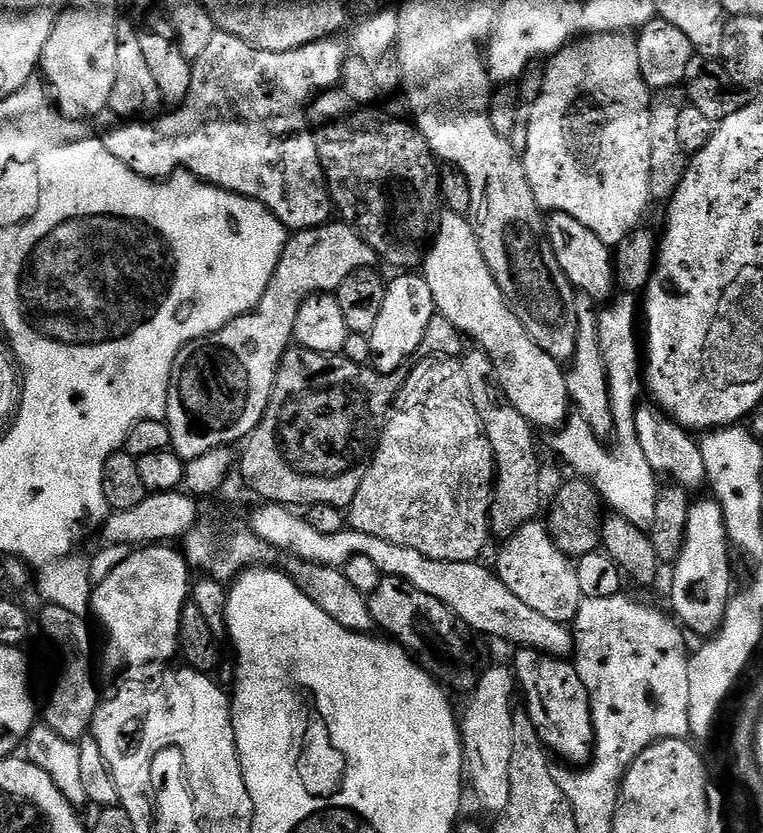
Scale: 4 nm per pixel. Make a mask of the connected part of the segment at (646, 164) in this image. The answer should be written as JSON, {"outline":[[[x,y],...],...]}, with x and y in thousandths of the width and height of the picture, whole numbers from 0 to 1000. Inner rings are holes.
{"outline":[[[822,37],[777,38],[773,43],[761,43],[750,52],[725,62],[713,82],[713,102],[705,122],[692,134],[692,169],[684,180],[684,200],[692,216],[695,228],[702,239],[702,246],[714,256],[735,255],[735,261],[748,268],[761,269],[768,276],[777,279],[790,293],[811,295],[840,273],[839,263],[844,259],[849,245],[855,240],[852,228],[852,127],[856,112],[841,94],[841,84],[836,79],[836,60],[834,43]]]}

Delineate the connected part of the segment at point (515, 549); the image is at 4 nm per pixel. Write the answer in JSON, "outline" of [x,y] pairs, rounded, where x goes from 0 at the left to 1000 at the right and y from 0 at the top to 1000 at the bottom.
{"outline":[[[699,627],[684,631],[659,653],[662,655],[647,676],[647,685],[663,708],[689,723],[689,727],[697,729],[704,737],[740,752],[748,750],[760,736],[760,724],[765,721],[763,703],[758,703],[754,676],[737,665],[731,655],[726,655],[717,628]]]}

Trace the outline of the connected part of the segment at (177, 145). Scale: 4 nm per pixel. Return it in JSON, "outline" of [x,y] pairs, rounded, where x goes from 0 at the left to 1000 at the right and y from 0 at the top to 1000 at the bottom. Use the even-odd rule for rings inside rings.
{"outline":[[[284,37],[283,43],[280,46],[275,46],[275,55],[270,55],[270,60],[265,60],[265,65],[261,70],[254,73],[252,78],[252,92],[249,94],[249,113],[244,113],[244,118],[235,125],[235,127],[227,128],[224,131],[225,134],[219,139],[219,137],[211,138],[208,142],[201,143],[198,146],[152,146],[152,150],[148,151],[147,155],[143,156],[142,160],[135,160],[134,167],[136,174],[139,175],[139,180],[142,184],[147,186],[148,192],[152,193],[153,197],[157,198],[159,202],[170,206],[174,211],[182,214],[189,218],[215,218],[210,216],[215,216],[219,211],[225,211],[229,206],[246,206],[248,212],[256,214],[257,216],[266,218],[267,221],[287,227],[288,229],[303,233],[307,235],[312,235],[318,238],[321,241],[325,240],[337,240],[339,248],[345,251],[345,253],[356,256],[360,264],[366,267],[366,269],[371,269],[374,275],[379,280],[387,281],[387,279],[409,279],[413,274],[423,275],[434,259],[438,259],[438,251],[435,248],[435,242],[430,233],[430,218],[425,215],[425,205],[422,204],[422,199],[419,198],[419,191],[417,190],[417,180],[414,179],[414,172],[412,170],[412,166],[409,164],[409,155],[404,148],[404,132],[410,120],[414,119],[415,115],[422,110],[429,110],[431,108],[439,107],[442,102],[446,101],[446,95],[448,94],[448,84],[451,83],[451,76],[453,74],[453,70],[459,66],[459,58],[455,52],[451,53],[446,49],[446,46],[431,46],[429,48],[418,48],[417,50],[406,50],[401,55],[396,55],[391,60],[375,60],[374,62],[350,62],[349,60],[338,60],[333,55],[328,55],[322,50],[317,50],[317,46],[307,46],[301,41],[296,41],[291,37]]]}

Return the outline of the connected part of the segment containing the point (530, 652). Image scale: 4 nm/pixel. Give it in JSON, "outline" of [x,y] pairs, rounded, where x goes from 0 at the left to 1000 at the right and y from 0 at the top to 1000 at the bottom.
{"outline":[[[683,778],[675,784],[674,810],[684,827],[684,840],[689,846],[692,861],[700,867],[705,876],[708,888],[720,904],[735,908],[735,914],[750,920],[765,920],[775,914],[776,899],[780,894],[779,872],[776,870],[776,854],[773,852],[773,838],[768,833],[768,824],[763,824],[763,814],[758,809],[754,796],[739,790],[709,788],[699,778]]]}

